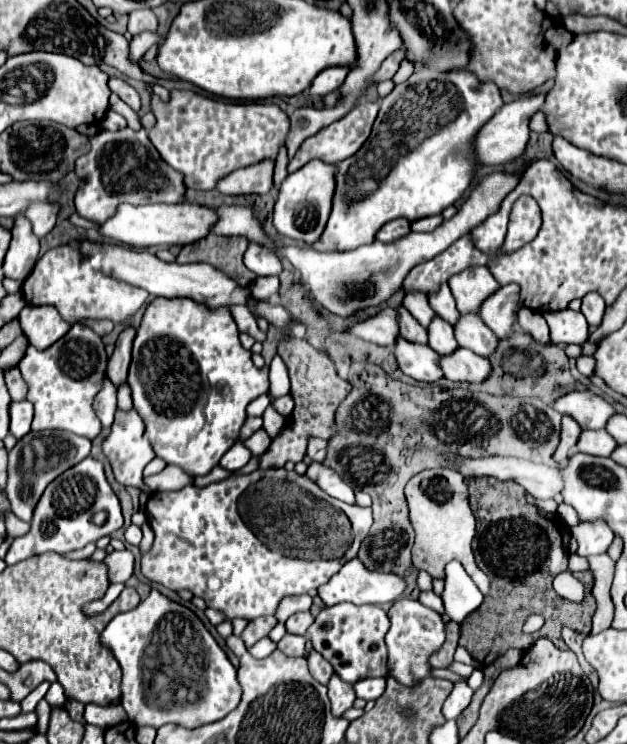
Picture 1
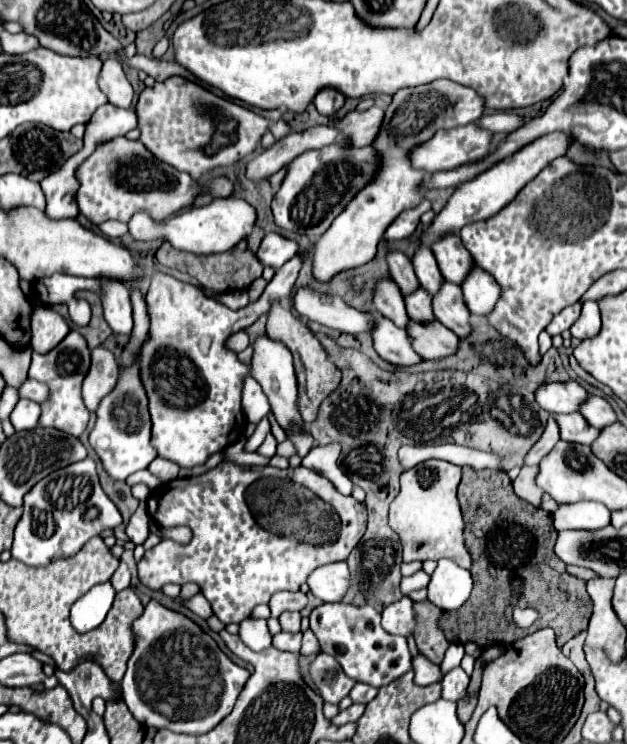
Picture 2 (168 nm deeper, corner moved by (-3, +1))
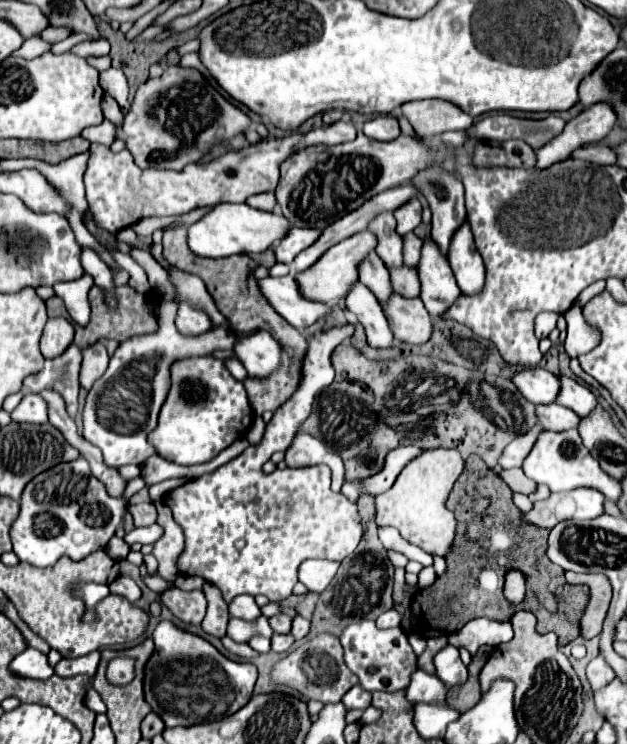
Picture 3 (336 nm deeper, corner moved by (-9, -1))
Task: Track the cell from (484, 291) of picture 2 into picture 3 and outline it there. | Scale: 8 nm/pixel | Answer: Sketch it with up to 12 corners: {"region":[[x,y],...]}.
{"region":[[468,222],[454,232],[446,258],[458,288],[476,294],[484,262]]}

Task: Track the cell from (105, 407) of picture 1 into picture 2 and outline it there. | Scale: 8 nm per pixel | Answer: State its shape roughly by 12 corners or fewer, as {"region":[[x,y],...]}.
{"region":[[102,346],[92,350],[84,402],[96,412],[116,386],[120,366]]}

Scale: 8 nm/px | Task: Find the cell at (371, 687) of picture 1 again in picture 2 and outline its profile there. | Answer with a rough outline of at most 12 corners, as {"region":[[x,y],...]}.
{"region":[[362,682],[352,688],[354,702],[368,704],[378,688]]}

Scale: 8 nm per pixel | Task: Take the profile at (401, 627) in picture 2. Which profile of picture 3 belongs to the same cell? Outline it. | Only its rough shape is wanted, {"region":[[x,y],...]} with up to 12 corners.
{"region":[[388,610],[376,618],[378,628],[400,626],[400,614]]}

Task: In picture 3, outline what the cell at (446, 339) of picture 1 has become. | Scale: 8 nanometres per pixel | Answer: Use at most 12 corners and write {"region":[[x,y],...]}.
{"region":[[410,266],[388,268],[390,284],[404,298],[418,296],[418,274]]}

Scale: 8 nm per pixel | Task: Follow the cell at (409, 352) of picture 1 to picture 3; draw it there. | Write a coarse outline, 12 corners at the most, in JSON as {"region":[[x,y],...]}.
{"region":[[362,282],[346,308],[364,326],[370,346],[394,344],[378,300]]}

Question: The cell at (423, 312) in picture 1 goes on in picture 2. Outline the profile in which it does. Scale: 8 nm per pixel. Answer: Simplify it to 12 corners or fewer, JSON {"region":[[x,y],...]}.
{"region":[[388,252],[394,282],[406,296],[420,288],[412,262],[402,252]]}

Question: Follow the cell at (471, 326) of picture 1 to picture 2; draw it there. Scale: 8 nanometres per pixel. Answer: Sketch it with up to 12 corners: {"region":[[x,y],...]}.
{"region":[[456,284],[434,296],[436,318],[460,338],[472,334],[470,312]]}

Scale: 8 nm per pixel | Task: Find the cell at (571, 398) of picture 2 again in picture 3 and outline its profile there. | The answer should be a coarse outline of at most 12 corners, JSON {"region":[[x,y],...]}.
{"region":[[542,368],[516,370],[512,382],[532,404],[550,404],[558,378]]}

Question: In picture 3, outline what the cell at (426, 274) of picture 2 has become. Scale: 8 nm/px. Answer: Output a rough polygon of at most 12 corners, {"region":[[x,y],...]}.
{"region":[[414,232],[402,236],[404,264],[416,268],[422,240]]}

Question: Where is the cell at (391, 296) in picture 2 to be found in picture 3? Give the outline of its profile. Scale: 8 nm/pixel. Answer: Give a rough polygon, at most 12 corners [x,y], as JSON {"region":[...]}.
{"region":[[370,252],[358,264],[358,280],[378,302],[392,294],[388,268]]}

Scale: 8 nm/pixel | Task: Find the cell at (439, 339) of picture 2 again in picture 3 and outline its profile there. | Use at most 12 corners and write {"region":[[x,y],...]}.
{"region":[[398,294],[382,312],[398,342],[424,344],[432,318],[420,298]]}

